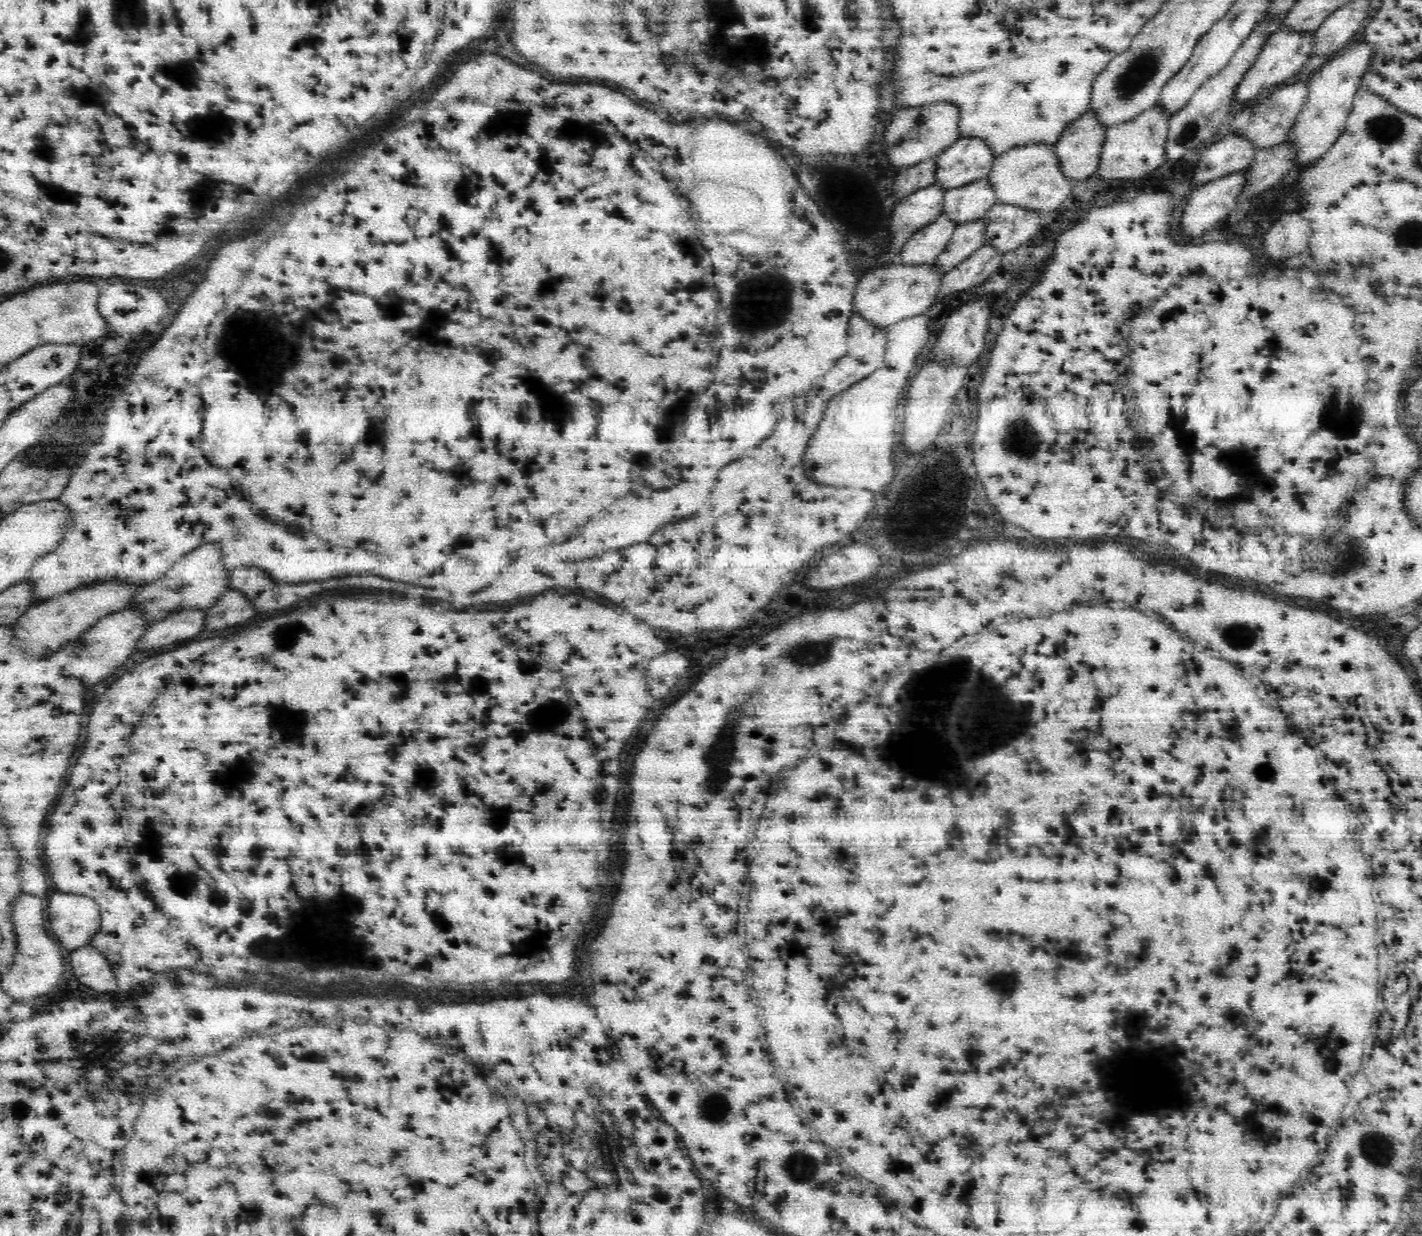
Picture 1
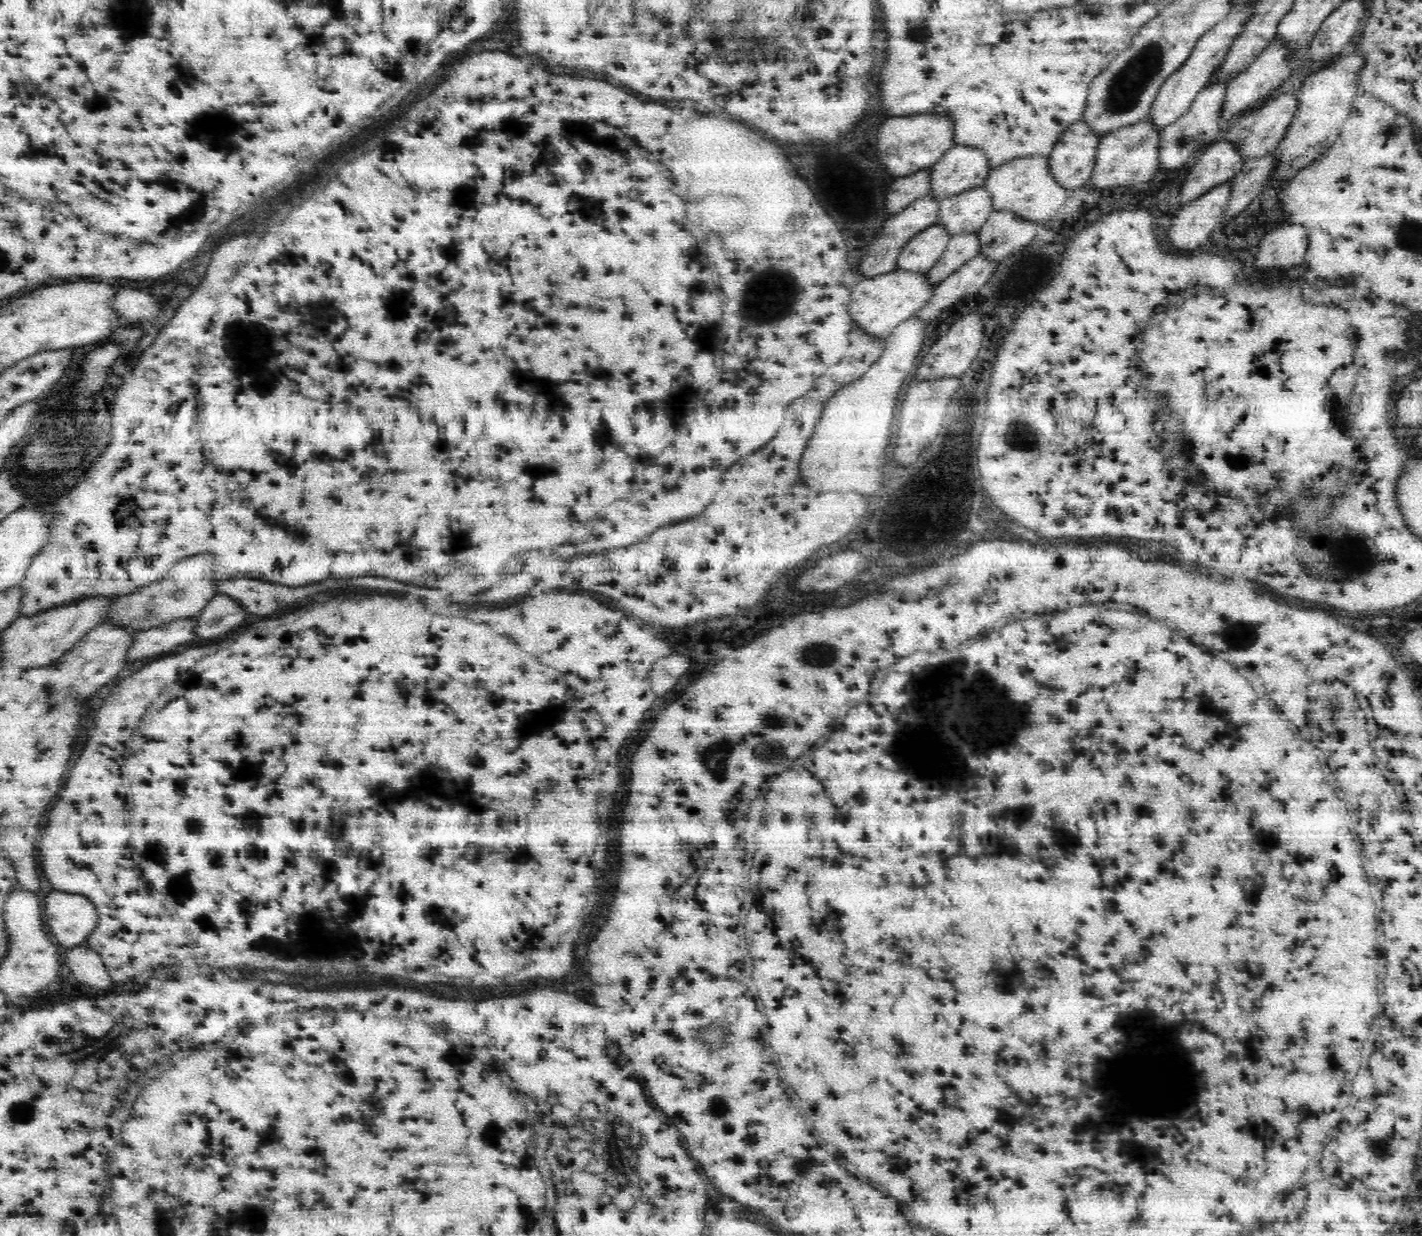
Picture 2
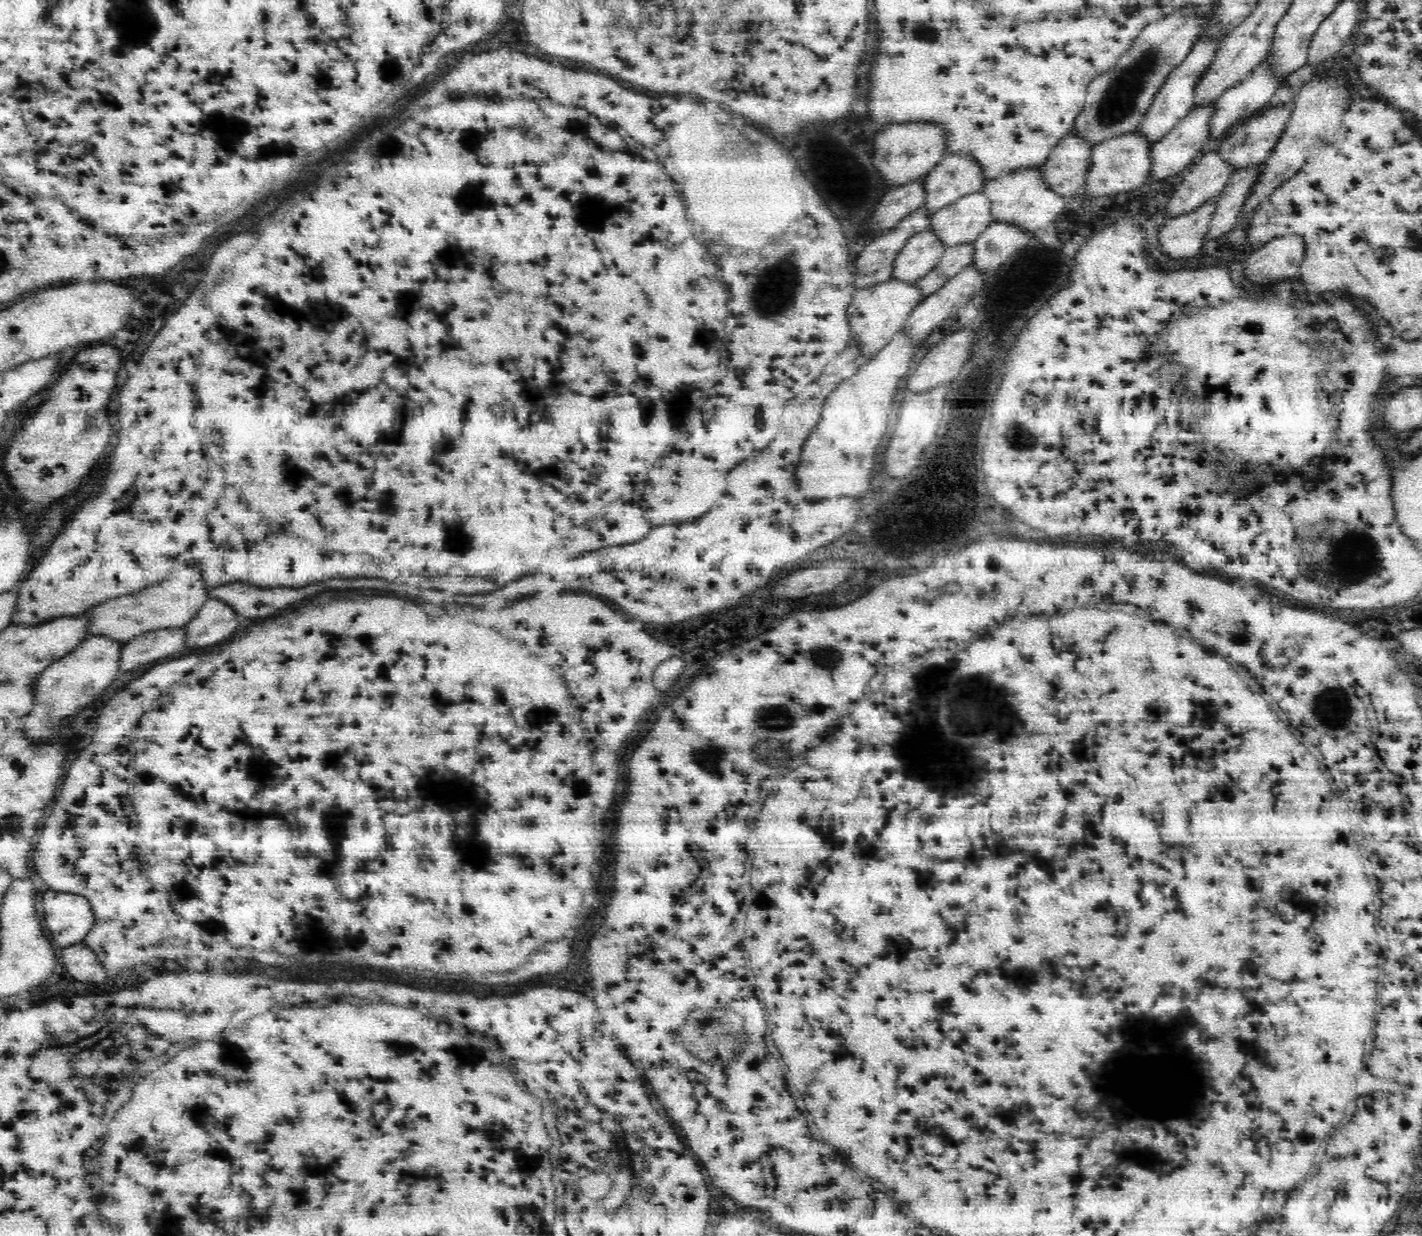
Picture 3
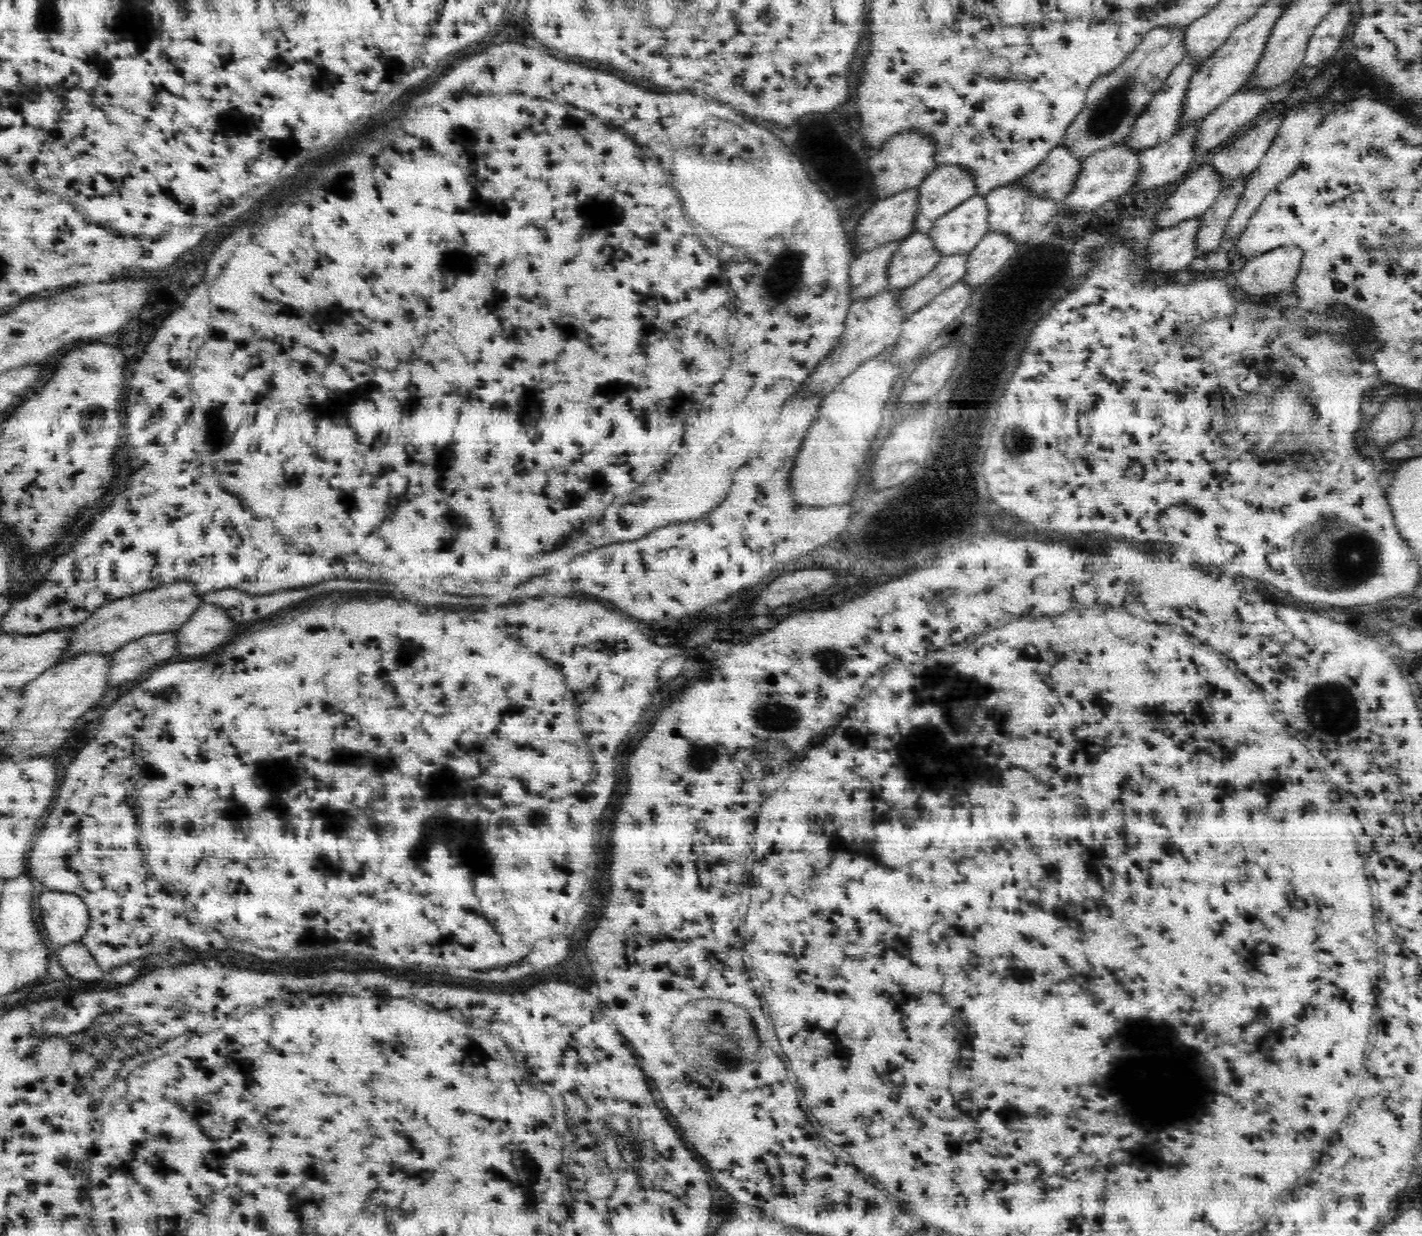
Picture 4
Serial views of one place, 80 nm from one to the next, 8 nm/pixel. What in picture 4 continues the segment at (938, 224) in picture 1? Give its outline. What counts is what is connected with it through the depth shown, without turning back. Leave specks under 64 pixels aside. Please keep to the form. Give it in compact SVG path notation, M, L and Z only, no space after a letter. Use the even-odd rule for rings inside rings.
M914 230L902 240L888 266L888 288L906 289L924 278L938 264L941 254L934 241Z

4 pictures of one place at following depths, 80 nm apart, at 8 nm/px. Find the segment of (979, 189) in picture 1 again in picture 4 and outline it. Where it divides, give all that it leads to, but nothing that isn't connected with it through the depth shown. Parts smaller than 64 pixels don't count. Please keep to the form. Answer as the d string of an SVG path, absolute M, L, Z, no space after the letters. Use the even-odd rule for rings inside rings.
M976 195L949 211L933 222L928 237L941 255L969 254L989 231L988 203Z

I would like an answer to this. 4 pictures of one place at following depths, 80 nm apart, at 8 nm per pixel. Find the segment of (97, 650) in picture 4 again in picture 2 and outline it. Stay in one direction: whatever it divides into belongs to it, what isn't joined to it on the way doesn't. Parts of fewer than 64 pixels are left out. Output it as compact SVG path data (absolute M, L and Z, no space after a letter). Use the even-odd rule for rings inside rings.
M195 554L181 558L163 579L138 587L134 592L114 600L104 621L132 632L140 632L176 619L198 617L206 604L217 595L218 580L214 579L213 566L214 554Z

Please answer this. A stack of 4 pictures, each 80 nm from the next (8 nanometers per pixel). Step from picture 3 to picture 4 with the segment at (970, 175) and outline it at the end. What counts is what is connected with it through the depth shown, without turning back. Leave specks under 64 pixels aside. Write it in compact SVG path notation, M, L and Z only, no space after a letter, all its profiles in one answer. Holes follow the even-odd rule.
M938 165L918 186L919 212L914 218L914 230L926 234L938 217L976 194L978 194L976 179L970 171L966 171L960 165Z

